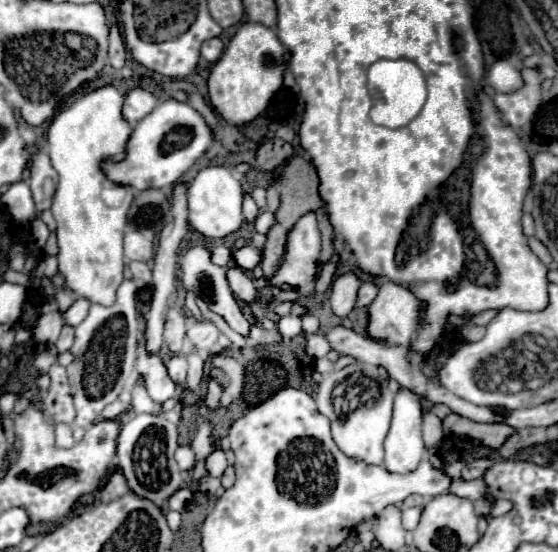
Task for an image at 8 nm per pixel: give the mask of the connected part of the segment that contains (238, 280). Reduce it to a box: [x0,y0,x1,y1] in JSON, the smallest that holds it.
[227,267,259,303]

